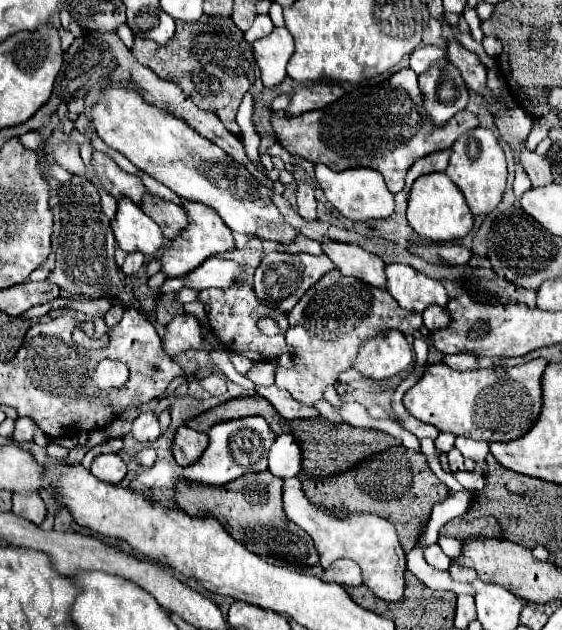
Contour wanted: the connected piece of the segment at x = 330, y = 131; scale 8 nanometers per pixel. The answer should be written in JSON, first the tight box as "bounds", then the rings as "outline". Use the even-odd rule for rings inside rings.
{"bounds":[270,69,478,193],"outline":[[[412,69],[396,71],[380,83],[358,85],[342,99],[318,111],[304,115],[272,111],[270,121],[274,137],[288,153],[300,155],[312,163],[324,163],[332,171],[372,167],[384,175],[390,193],[404,189],[404,177],[416,159],[452,147],[460,135],[478,127],[478,117],[466,109],[444,125],[434,125],[426,115],[418,89],[418,75]]]}

